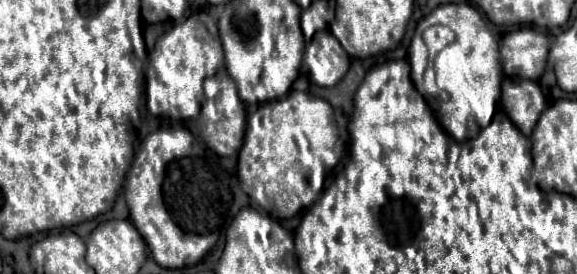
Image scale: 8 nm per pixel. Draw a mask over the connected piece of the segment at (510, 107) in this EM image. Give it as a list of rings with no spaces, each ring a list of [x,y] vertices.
[[[507,80],[503,82],[501,102],[511,122],[529,136],[539,120],[539,114],[545,110],[545,98],[537,82],[533,80]]]

